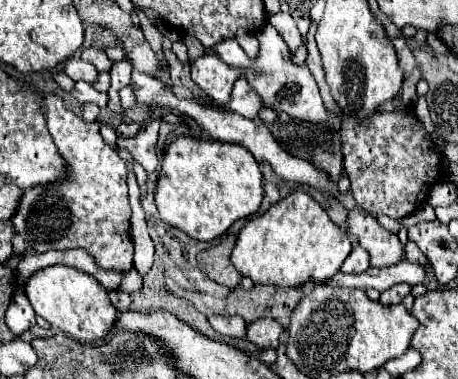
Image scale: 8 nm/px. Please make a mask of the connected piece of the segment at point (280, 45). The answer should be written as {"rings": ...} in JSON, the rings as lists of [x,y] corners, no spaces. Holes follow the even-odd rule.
{"rings":[[[271,25],[263,27],[257,33],[257,37],[259,37],[259,43],[261,43],[261,51],[259,51],[257,59],[249,59],[235,39],[221,41],[221,43],[213,45],[211,51],[217,57],[221,57],[225,63],[247,69],[245,77],[249,79],[249,83],[253,83],[253,89],[261,95],[265,107],[273,107],[277,111],[285,111],[285,113],[289,113],[289,115],[293,115],[293,117],[297,117],[301,121],[325,123],[329,119],[327,117],[327,109],[323,105],[323,99],[319,95],[319,87],[317,87],[309,67],[305,63],[303,65],[291,63],[289,47],[285,47],[285,41],[279,37],[279,33]],[[253,71],[257,71],[257,73],[253,73]]]}

